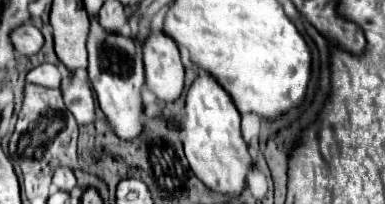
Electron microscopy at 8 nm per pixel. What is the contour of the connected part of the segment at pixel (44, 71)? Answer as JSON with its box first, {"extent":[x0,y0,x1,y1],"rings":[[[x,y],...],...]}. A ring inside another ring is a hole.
{"extent":[27,63,61,89],"rings":[[[43,63],[43,65],[39,65],[39,67],[35,67],[35,69],[31,69],[27,73],[27,83],[59,89],[59,85],[61,85],[61,73],[59,73],[59,69],[55,65]]]}

